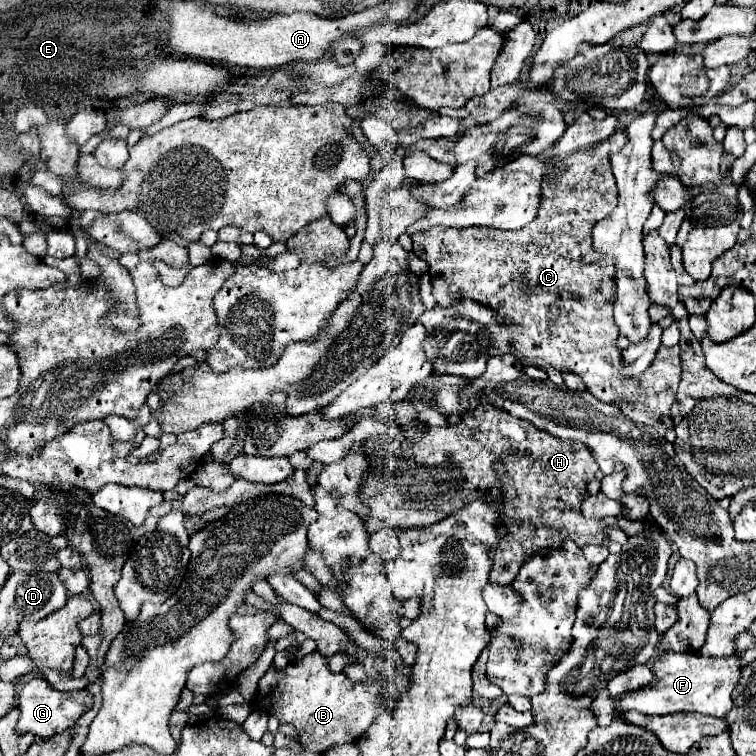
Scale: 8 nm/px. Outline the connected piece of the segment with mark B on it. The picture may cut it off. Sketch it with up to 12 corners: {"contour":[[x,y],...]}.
{"contour":[[317,650],[269,670],[259,698],[309,752],[355,742],[385,712],[379,682]]}

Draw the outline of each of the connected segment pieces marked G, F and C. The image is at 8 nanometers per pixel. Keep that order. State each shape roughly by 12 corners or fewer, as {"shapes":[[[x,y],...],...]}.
{"shapes":[[[45,678],[19,690],[19,734],[47,740],[93,708],[89,690]],[[663,654],[659,682],[625,694],[641,714],[727,716],[739,658]],[[607,142],[551,160],[523,230],[411,236],[439,306],[473,298],[521,356],[664,437],[679,348],[621,378]]]}

